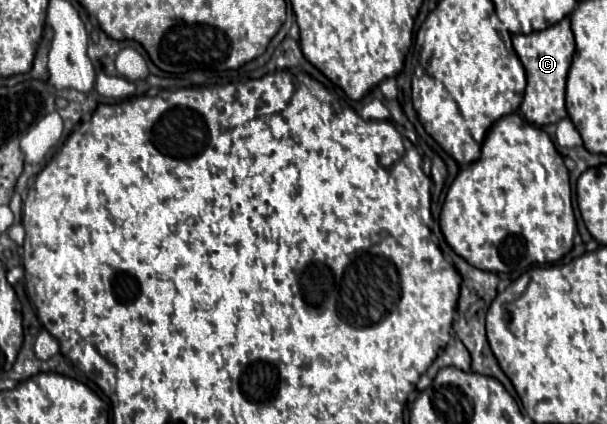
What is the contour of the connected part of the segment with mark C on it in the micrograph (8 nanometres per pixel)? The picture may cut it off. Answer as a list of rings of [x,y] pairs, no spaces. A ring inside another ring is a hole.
[[[562,18],[554,26],[532,32],[532,34],[514,34],[512,36],[514,50],[520,58],[520,62],[526,68],[528,86],[524,92],[524,100],[520,110],[524,112],[526,120],[536,126],[556,124],[558,120],[566,118],[566,106],[564,106],[564,94],[566,94],[566,76],[570,70],[572,54],[574,54],[574,34],[570,30],[570,18]]]

